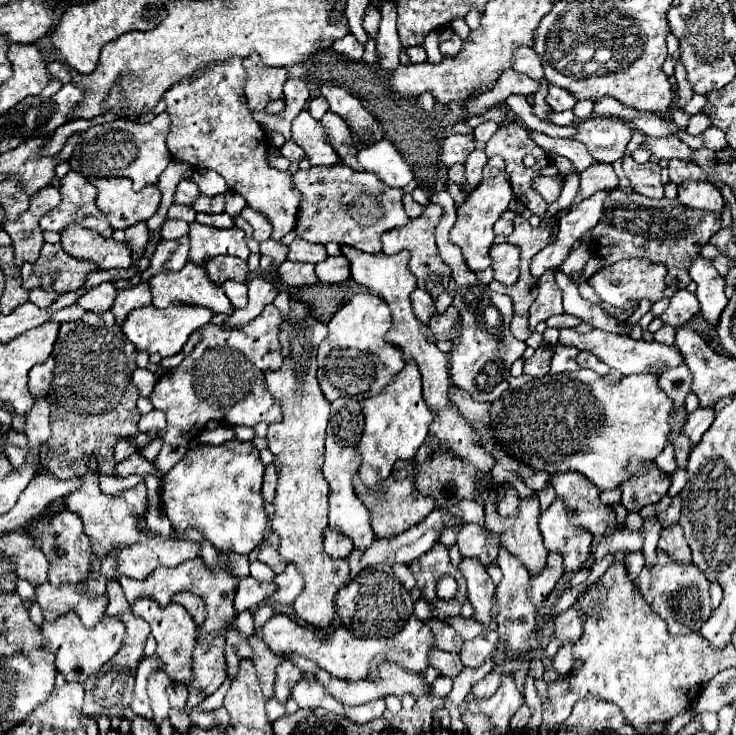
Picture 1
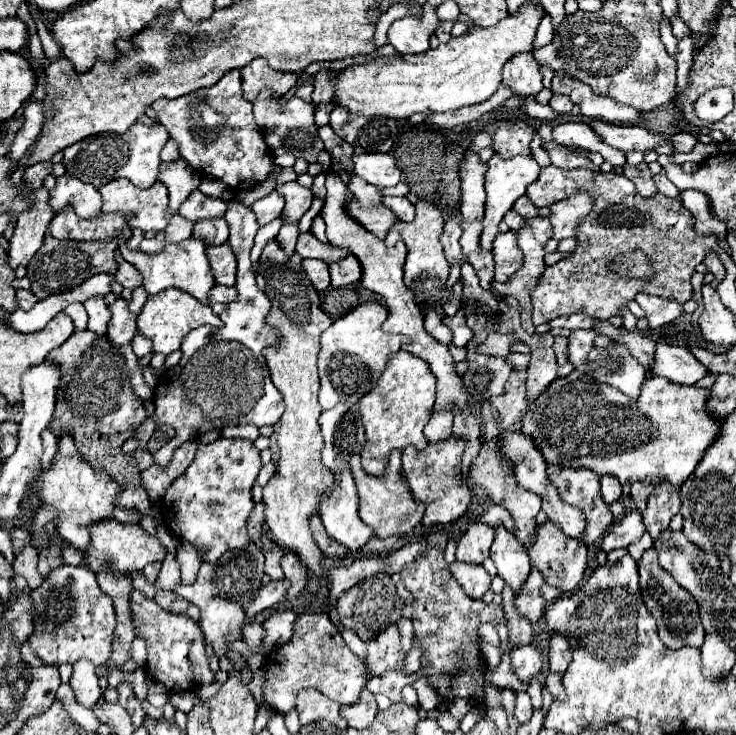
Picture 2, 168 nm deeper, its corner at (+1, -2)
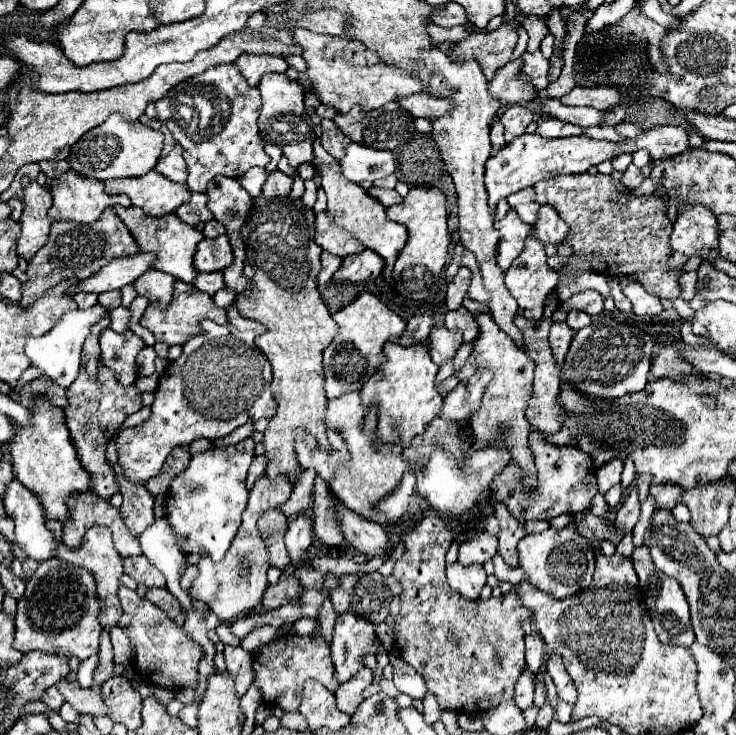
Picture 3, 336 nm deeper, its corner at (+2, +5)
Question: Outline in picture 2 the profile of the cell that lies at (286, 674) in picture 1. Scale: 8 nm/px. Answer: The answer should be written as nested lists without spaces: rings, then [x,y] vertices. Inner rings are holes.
[[[326,613],[300,615],[294,625],[292,639],[266,653],[264,675],[264,699],[278,713],[292,711],[298,691],[308,687],[320,689],[326,697],[340,705],[352,705],[358,701],[362,687],[368,683],[364,661],[346,647],[342,635]]]

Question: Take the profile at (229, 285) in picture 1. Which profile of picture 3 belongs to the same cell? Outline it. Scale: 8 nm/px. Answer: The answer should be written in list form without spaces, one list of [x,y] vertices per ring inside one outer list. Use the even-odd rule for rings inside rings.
[[[213,272],[213,274],[199,274],[193,282],[199,290],[203,290],[205,294],[217,294],[221,288],[225,288],[223,282],[223,272]]]

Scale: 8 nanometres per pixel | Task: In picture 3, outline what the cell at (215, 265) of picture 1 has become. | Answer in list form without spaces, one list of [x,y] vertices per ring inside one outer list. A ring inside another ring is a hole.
[[[227,236],[219,238],[203,238],[195,252],[195,268],[199,272],[223,272],[233,262],[233,250],[229,246]]]

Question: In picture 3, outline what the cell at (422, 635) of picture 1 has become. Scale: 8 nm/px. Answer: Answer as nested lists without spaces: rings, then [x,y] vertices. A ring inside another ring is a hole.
[[[341,614],[337,618],[331,642],[331,658],[335,662],[339,682],[351,680],[361,670],[365,654],[377,654],[379,636],[375,628],[377,624],[355,618],[353,614]]]

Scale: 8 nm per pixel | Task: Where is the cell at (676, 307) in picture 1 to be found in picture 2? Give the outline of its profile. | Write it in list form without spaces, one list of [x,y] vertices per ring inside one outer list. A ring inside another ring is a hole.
[[[640,293],[640,295],[636,295],[634,301],[642,307],[646,319],[648,319],[648,325],[654,329],[662,327],[682,315],[682,303],[662,301],[662,297],[648,297],[648,295]]]

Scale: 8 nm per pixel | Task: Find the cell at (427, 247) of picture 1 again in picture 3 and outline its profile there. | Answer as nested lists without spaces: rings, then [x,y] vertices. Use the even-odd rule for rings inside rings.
[[[411,188],[403,204],[387,208],[387,218],[407,226],[409,240],[403,252],[399,254],[393,278],[395,290],[407,300],[427,300],[431,296],[433,284],[439,280],[449,254],[449,230],[447,230],[447,210],[445,210],[445,196],[435,188]]]

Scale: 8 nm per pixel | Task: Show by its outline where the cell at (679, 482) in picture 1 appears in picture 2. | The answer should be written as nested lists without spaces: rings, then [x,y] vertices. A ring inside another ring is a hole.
[[[656,485],[648,497],[648,509],[642,513],[644,525],[652,539],[658,539],[660,531],[668,529],[670,519],[680,511],[680,495],[672,485]]]

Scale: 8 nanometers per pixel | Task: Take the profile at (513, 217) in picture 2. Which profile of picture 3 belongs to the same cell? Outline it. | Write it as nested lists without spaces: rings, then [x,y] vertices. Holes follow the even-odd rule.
[[[527,188],[527,190],[521,190],[521,192],[515,192],[513,196],[507,198],[511,210],[517,212],[517,216],[527,222],[527,224],[533,224],[537,222],[537,212],[541,208],[539,202],[535,202],[535,192],[533,188]]]

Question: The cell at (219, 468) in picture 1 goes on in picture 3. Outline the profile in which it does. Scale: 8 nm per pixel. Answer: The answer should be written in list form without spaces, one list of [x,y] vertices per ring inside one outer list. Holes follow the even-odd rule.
[[[245,438],[235,446],[209,448],[191,456],[189,468],[179,474],[167,494],[167,520],[177,534],[181,552],[209,556],[219,562],[231,546],[241,524],[241,512],[247,506],[249,490],[245,488],[247,470],[255,456],[253,438]]]

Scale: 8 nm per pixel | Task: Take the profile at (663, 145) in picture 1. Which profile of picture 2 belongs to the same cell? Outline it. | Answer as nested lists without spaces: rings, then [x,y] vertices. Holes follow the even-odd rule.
[[[588,119],[586,123],[596,131],[596,135],[606,145],[612,145],[624,153],[628,151],[646,153],[666,141],[662,135],[648,133],[644,127],[638,127],[638,125],[614,125],[614,123],[606,123],[600,119]]]

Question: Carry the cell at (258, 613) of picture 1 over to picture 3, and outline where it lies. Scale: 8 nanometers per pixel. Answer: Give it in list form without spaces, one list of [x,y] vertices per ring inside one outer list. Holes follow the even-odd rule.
[[[299,618],[295,624],[293,624],[293,632],[305,636],[305,634],[311,634],[311,630],[317,628],[317,620],[313,618]]]

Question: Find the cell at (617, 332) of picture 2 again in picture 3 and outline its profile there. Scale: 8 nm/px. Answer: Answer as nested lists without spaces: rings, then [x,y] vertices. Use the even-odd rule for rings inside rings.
[[[661,346],[657,350],[657,356],[651,362],[651,374],[655,378],[679,378],[679,376],[701,376],[699,372],[691,370],[685,362],[679,360],[679,352],[675,346]]]

